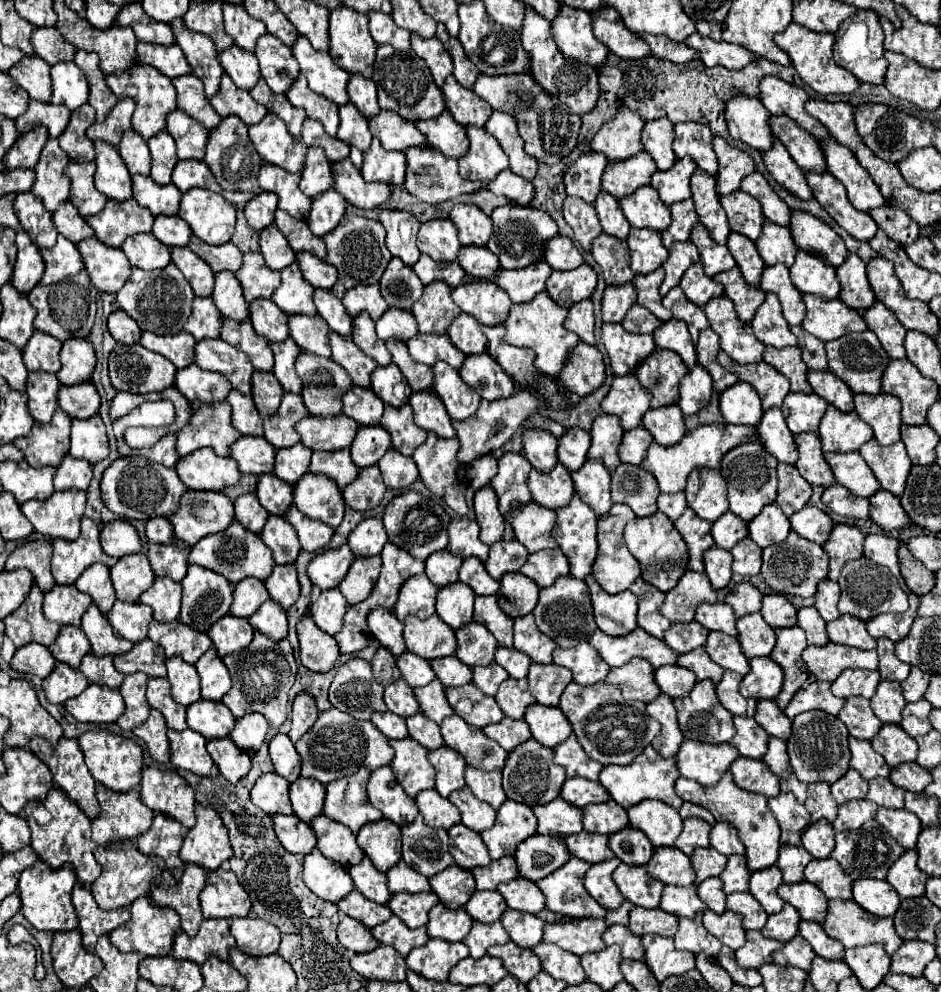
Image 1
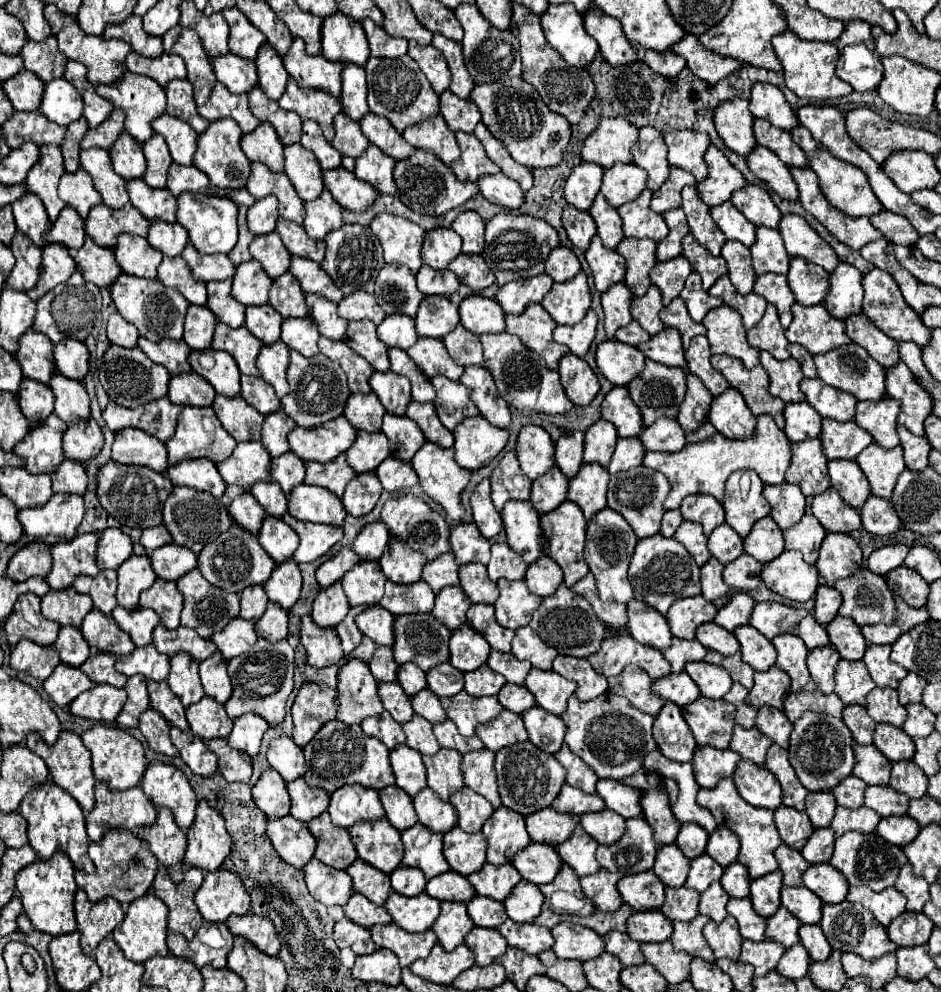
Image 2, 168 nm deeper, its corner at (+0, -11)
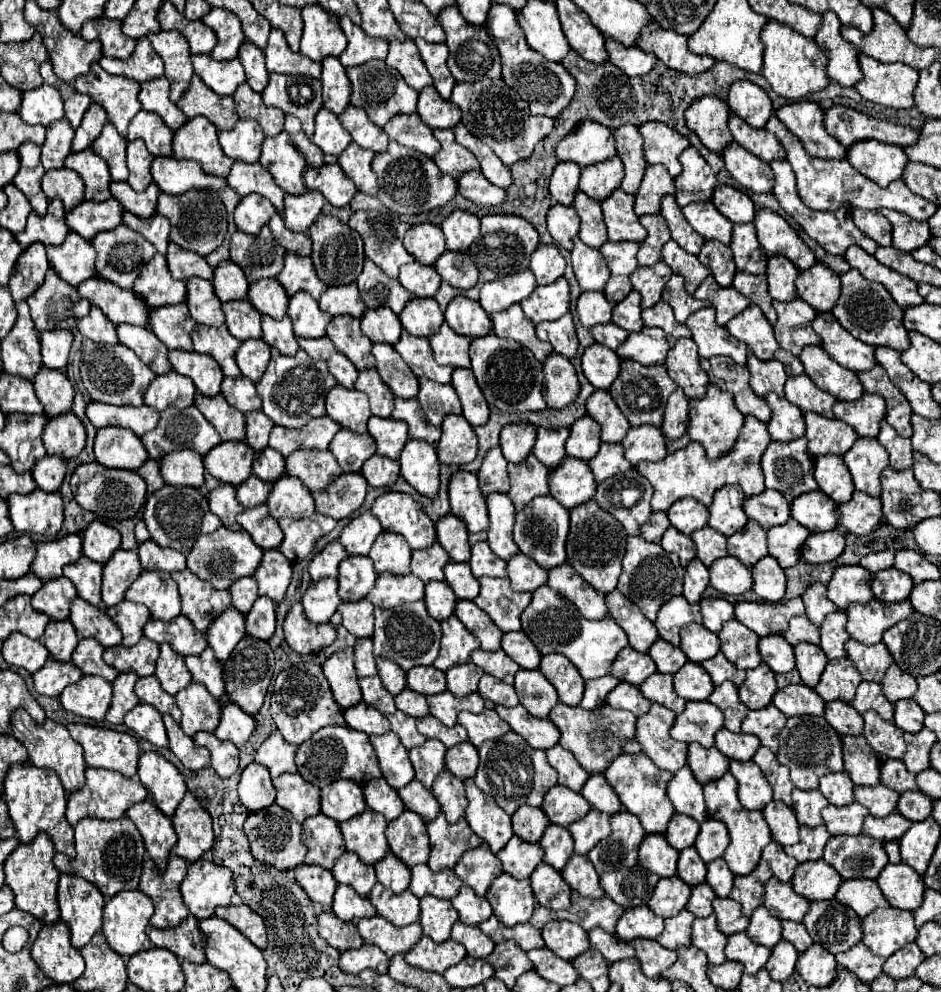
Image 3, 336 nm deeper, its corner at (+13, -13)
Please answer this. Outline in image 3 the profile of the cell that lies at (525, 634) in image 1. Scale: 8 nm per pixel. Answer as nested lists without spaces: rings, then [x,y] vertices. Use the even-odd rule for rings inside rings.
[[[506,632],[502,636],[502,650],[520,666],[526,670],[534,670],[540,664],[540,652],[536,650],[536,646],[530,642],[530,638],[526,638],[526,634],[520,632]]]

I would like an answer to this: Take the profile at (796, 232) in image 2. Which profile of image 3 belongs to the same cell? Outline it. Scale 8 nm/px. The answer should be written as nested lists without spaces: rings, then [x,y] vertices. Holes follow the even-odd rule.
[[[758,208],[752,224],[756,226],[758,242],[762,244],[768,256],[782,254],[798,270],[806,270],[816,262],[812,250],[800,240],[800,236],[792,230],[792,226],[774,210]]]

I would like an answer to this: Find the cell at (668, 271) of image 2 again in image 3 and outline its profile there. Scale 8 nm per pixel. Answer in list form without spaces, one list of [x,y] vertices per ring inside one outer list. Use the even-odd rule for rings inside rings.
[[[658,262],[648,268],[636,268],[630,274],[634,290],[638,290],[642,296],[642,308],[652,308],[660,300],[662,290],[670,276],[672,268],[666,262]]]

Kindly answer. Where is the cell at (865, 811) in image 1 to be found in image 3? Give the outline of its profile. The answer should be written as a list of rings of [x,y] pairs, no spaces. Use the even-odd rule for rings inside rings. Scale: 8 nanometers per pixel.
[[[852,802],[848,806],[828,804],[826,810],[822,810],[824,824],[828,826],[832,836],[838,836],[838,834],[860,834],[866,816],[868,816],[868,810],[864,806],[860,806],[858,802]]]

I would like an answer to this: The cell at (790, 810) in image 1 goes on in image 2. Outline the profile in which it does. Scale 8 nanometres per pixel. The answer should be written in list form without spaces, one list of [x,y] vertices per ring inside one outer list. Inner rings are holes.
[[[779,806],[775,810],[775,824],[779,830],[779,836],[785,846],[793,850],[801,850],[807,842],[807,838],[813,834],[811,820],[805,812],[799,812],[795,808]]]

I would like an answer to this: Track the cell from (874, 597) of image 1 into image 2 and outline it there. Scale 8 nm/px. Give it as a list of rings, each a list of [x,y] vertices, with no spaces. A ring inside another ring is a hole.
[[[861,568],[849,578],[837,580],[835,588],[843,596],[839,616],[849,616],[859,626],[893,624],[897,620],[897,606],[883,576]]]

